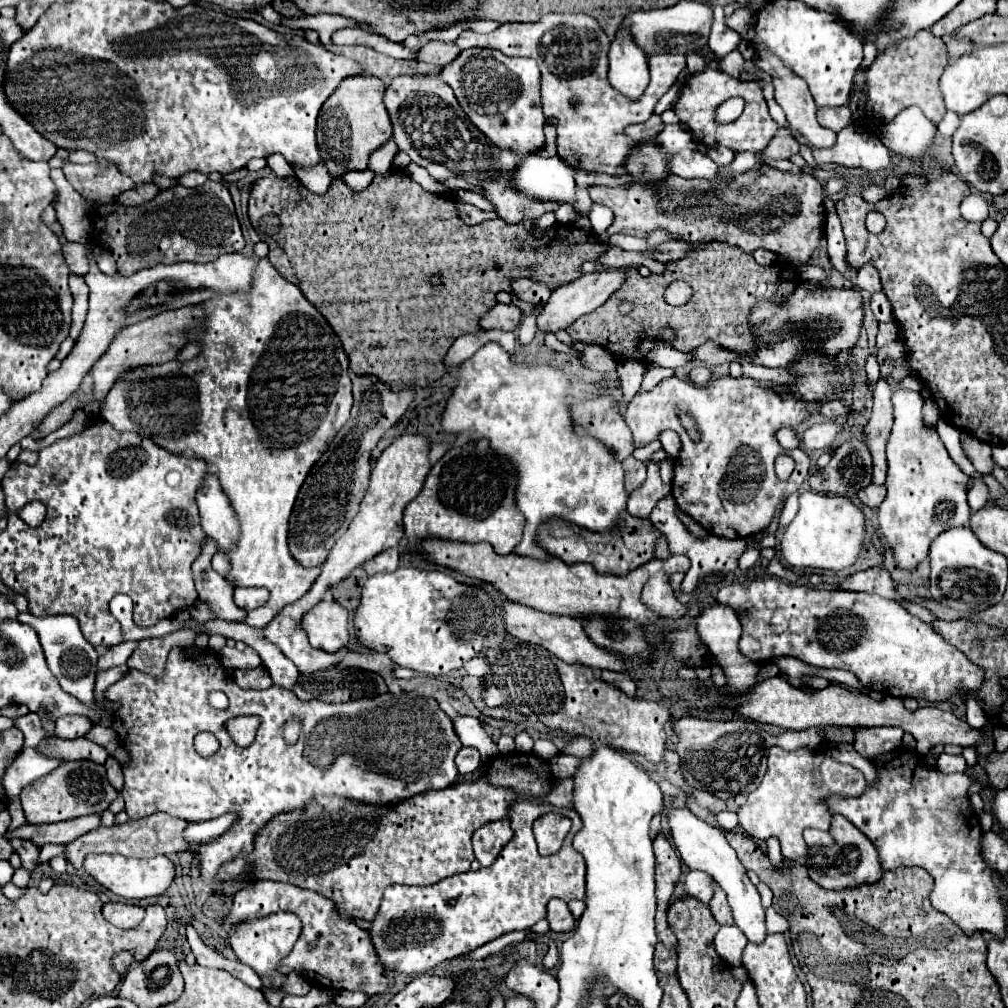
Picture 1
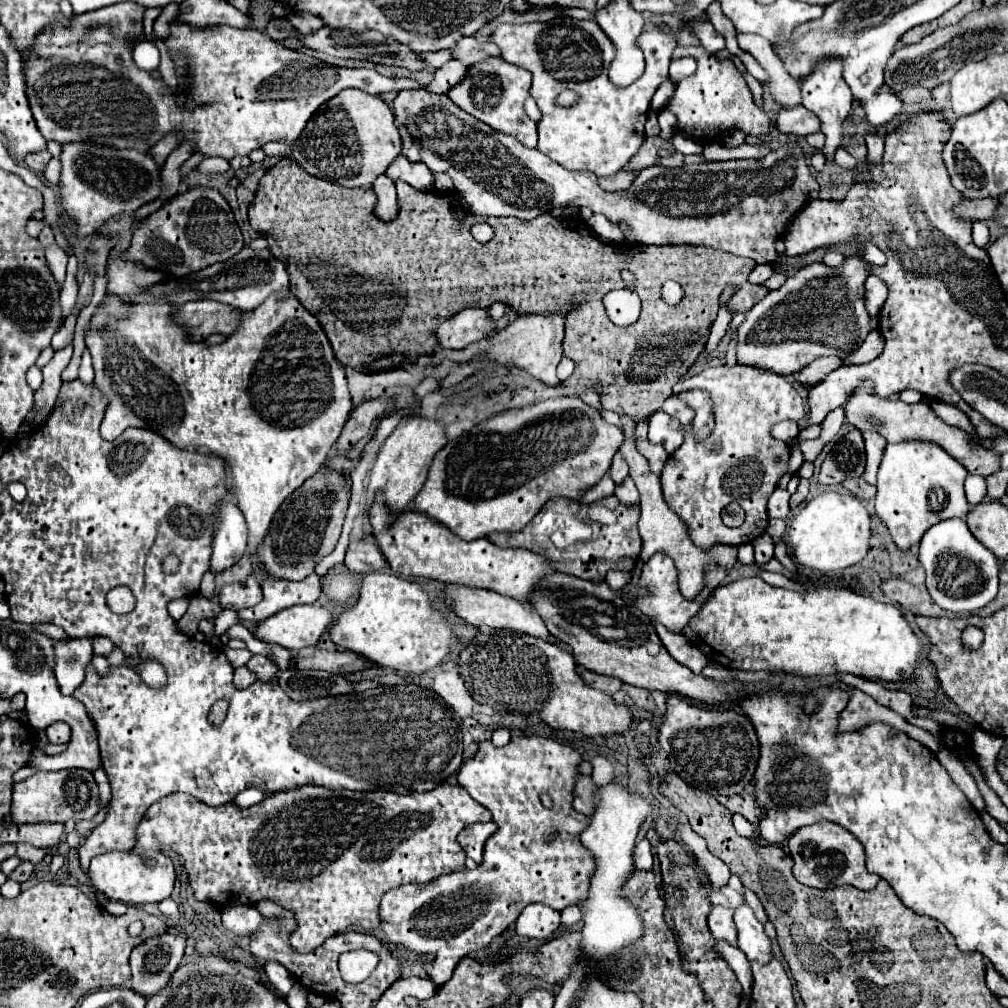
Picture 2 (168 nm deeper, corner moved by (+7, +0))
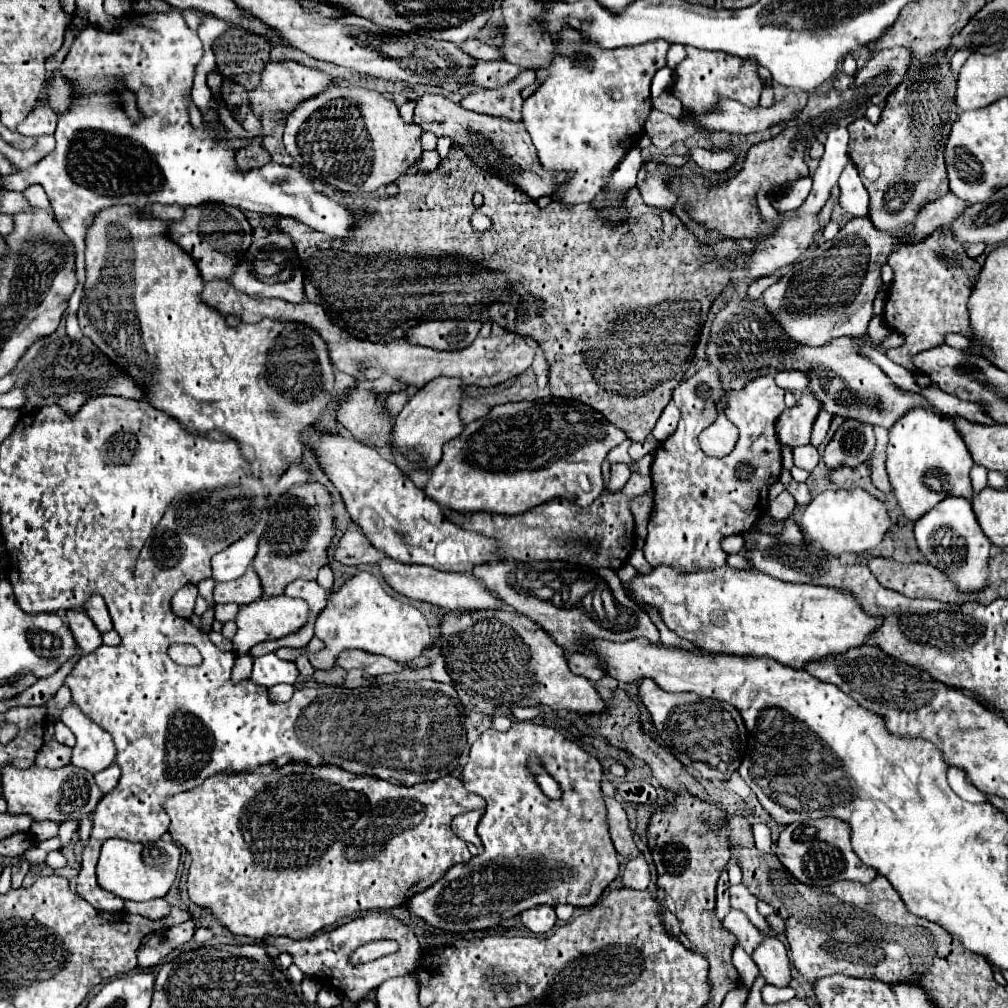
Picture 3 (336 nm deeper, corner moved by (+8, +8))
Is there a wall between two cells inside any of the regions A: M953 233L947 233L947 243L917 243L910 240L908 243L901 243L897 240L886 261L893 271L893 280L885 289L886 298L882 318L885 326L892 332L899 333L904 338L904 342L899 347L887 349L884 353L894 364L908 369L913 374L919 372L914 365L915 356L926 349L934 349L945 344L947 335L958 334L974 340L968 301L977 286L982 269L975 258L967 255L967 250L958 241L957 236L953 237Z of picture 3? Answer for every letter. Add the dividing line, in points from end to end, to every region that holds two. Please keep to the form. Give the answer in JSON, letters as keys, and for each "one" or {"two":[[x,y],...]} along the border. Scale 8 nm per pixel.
{"A":"one"}

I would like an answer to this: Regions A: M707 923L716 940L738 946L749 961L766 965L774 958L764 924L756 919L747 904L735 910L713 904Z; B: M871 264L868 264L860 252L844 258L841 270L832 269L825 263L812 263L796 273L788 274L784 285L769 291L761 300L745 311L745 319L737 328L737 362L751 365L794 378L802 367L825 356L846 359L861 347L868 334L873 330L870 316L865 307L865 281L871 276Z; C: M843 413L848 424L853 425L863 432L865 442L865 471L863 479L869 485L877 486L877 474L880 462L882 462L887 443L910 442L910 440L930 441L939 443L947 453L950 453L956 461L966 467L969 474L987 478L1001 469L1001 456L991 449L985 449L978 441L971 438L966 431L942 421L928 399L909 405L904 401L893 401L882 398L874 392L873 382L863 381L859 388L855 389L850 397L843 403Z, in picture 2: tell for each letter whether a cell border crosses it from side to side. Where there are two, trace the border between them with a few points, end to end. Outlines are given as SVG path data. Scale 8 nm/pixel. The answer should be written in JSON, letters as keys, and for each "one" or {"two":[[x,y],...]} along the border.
{"A":{"two":[[734,910],[732,917],[737,930],[737,945]]},"B":"one","C":{"two":[[863,432],[865,430],[876,431],[887,442]]}}

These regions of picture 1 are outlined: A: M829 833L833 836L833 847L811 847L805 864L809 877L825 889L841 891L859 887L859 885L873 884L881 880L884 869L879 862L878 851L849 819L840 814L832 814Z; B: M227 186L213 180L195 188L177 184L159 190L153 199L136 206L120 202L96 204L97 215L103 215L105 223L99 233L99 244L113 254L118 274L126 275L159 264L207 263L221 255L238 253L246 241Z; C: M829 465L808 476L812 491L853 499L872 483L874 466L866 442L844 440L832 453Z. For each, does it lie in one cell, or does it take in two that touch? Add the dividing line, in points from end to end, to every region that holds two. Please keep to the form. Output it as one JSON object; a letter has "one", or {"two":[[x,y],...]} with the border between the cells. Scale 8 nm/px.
{"A":"one","B":"one","C":"one"}

